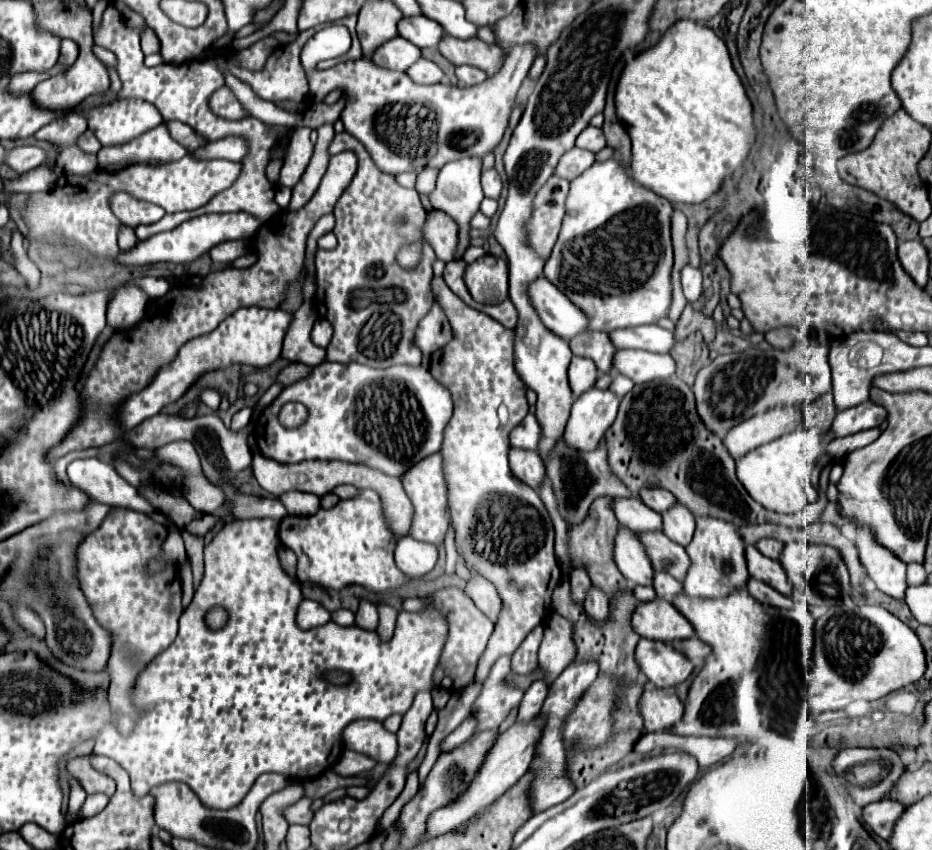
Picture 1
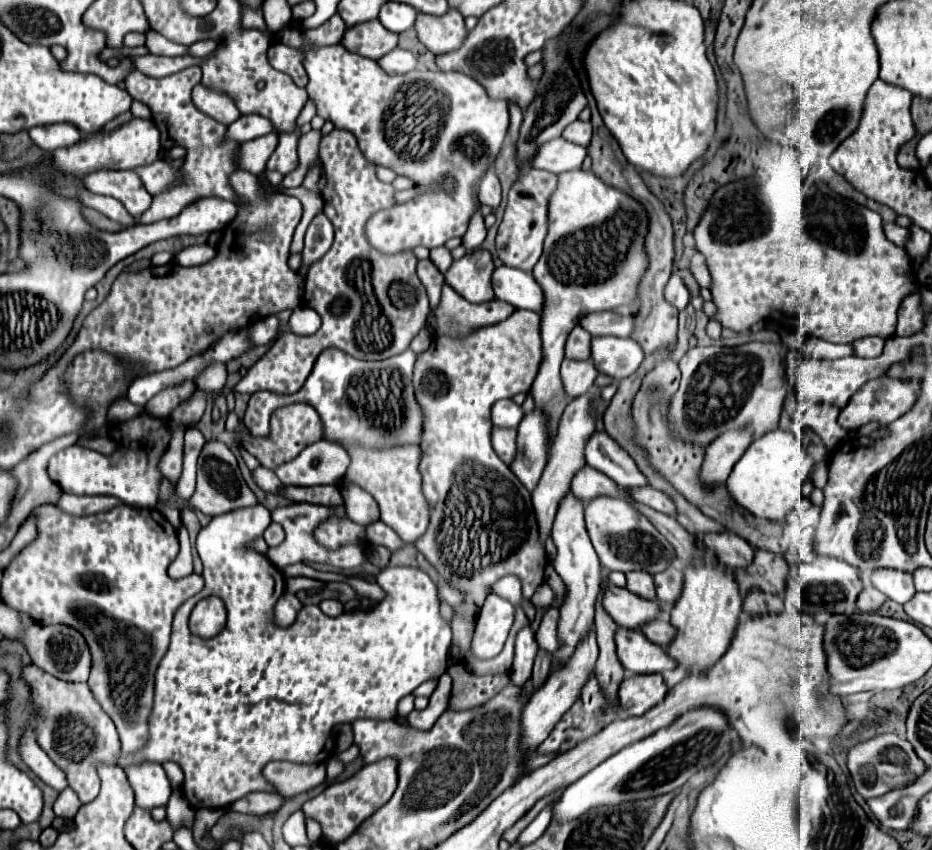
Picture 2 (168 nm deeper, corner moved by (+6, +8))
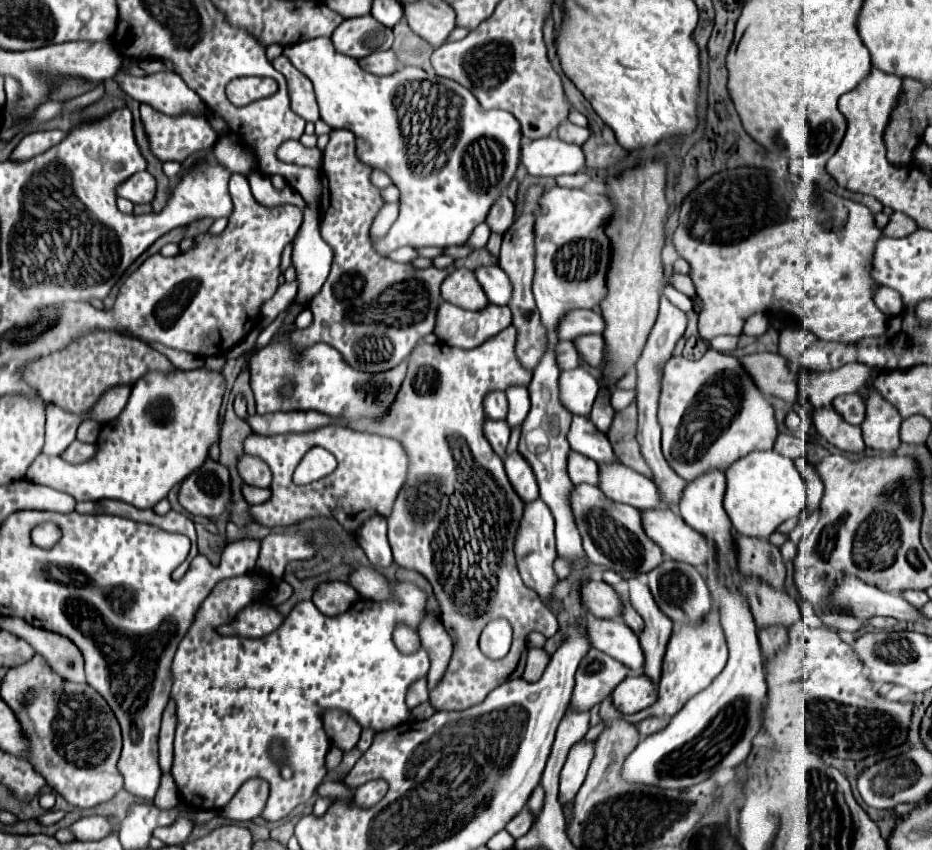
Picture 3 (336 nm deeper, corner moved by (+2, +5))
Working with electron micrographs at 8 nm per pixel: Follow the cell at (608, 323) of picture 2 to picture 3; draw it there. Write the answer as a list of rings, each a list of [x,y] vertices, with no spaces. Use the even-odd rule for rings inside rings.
[[[570,311],[566,319],[562,319],[562,339],[576,339],[580,335],[604,333],[606,323],[596,311]]]

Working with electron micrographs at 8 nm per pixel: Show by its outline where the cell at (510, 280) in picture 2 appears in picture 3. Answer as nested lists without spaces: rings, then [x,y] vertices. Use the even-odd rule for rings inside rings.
[[[498,265],[476,269],[476,277],[490,303],[506,305],[512,299],[512,283]]]

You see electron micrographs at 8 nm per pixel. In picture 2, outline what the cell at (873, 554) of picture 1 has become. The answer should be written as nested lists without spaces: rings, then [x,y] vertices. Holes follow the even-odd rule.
[[[882,568],[882,570],[870,572],[868,578],[874,584],[874,588],[878,588],[882,594],[886,594],[890,600],[894,600],[898,604],[906,604],[916,594],[914,580],[906,572]]]

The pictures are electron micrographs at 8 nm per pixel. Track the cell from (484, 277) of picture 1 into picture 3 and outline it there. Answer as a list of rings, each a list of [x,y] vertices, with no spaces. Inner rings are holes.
[[[466,267],[450,271],[450,275],[442,283],[442,297],[448,303],[472,311],[478,311],[488,305],[488,297],[476,279],[476,273]]]

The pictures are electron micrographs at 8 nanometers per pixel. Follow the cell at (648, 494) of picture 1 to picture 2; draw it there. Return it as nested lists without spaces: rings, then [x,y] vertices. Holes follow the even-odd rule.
[[[594,432],[586,442],[586,464],[610,476],[618,486],[644,486],[644,474],[636,468],[634,460],[614,442],[606,432]]]

